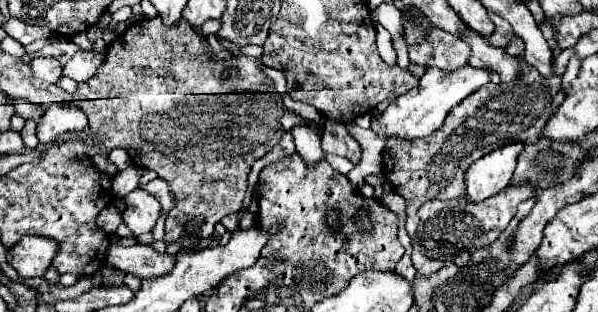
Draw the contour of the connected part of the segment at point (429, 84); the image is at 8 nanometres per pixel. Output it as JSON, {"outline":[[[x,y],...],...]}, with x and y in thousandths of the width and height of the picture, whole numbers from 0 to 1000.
{"outline":[[[778,205],[768,224],[744,231],[737,218],[714,218],[701,256],[701,276],[667,308],[654,340],[644,346],[637,378],[624,385],[624,417],[630,436],[664,436],[664,442],[711,442],[731,410],[737,410],[747,359],[771,321],[788,308],[798,282],[821,263],[821,231],[814,218],[794,218]]]}

